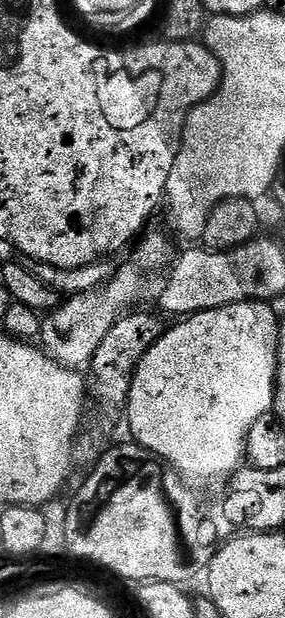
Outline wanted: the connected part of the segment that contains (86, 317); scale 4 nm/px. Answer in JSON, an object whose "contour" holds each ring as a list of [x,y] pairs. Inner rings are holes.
{"contour":[[[159,233],[146,237],[134,246],[135,258],[124,265],[120,264],[110,281],[104,281],[102,285],[83,293],[70,294],[56,309],[42,318],[38,340],[43,352],[58,365],[78,370],[90,366],[93,355],[97,355],[97,347],[101,347],[101,339],[105,339],[105,335],[109,335],[109,330],[113,328],[113,323],[128,312],[131,306],[127,305],[133,304],[142,295],[143,273],[162,274],[170,270],[171,262],[177,256],[177,249],[171,246],[172,238],[162,237]]]}

